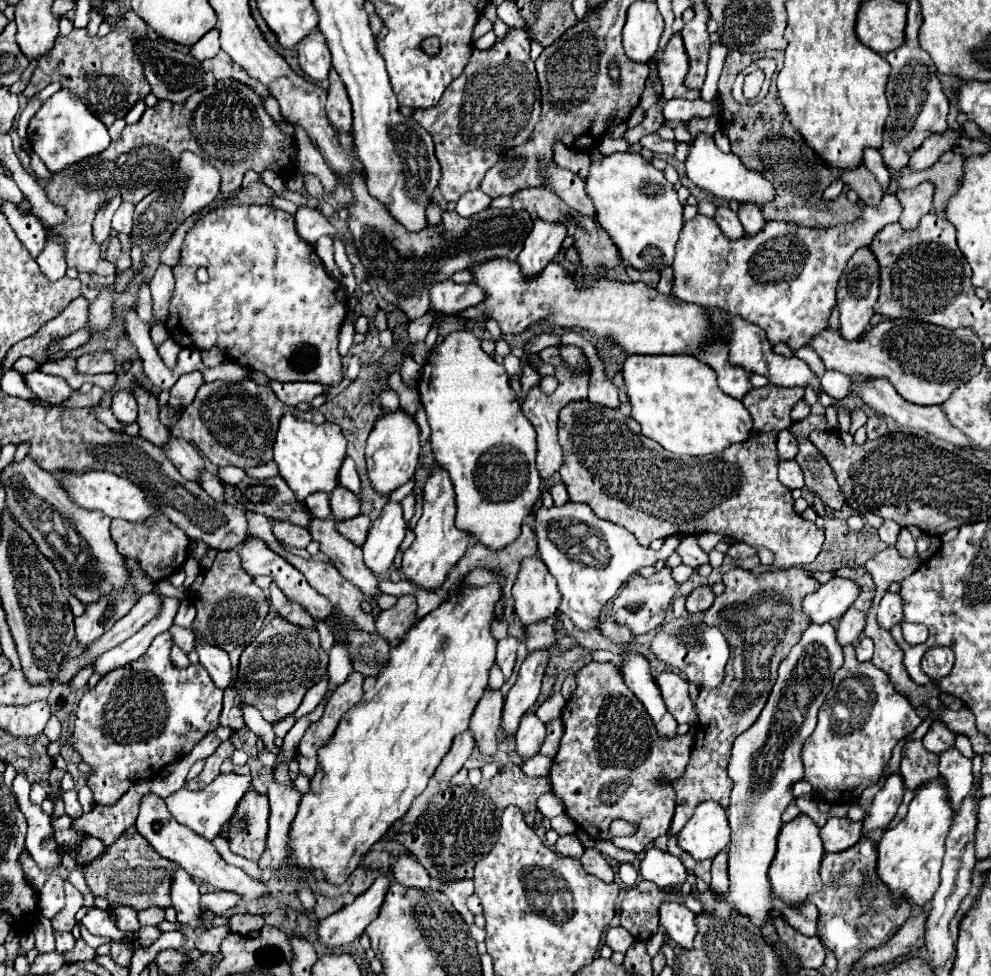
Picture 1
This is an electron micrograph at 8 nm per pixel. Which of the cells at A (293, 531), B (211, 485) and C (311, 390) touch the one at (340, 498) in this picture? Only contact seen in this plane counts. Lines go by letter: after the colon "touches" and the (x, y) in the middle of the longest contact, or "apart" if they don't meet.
A: apart
B: apart
C: apart

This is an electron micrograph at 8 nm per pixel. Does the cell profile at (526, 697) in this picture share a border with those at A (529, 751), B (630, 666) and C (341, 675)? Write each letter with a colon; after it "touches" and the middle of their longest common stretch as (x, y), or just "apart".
A: touches (519, 722)
B: apart
C: apart

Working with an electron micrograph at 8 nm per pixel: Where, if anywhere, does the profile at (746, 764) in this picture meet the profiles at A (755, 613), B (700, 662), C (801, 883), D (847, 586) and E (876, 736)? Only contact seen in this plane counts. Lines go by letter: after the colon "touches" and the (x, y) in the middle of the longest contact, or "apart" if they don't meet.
A: touches (757, 717)
B: apart
C: touches (772, 860)
D: touches (821, 623)
E: touches (818, 712)

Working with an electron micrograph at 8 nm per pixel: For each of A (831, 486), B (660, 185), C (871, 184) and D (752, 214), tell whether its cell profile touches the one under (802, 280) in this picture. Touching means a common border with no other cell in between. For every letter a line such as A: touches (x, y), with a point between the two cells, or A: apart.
A: apart
B: touches (676, 243)
C: touches (875, 205)
D: touches (757, 233)

